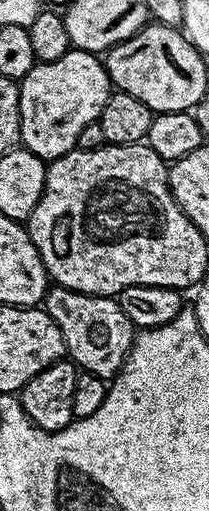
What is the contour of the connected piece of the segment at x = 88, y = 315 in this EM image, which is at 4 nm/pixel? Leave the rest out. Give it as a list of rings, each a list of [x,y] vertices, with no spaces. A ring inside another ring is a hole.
[[[54,285],[46,290],[44,308],[56,327],[60,327],[60,335],[64,335],[65,356],[81,372],[107,379],[118,376],[119,369],[130,356],[136,329],[114,297],[98,297],[95,293],[81,293],[65,289],[63,285]]]

